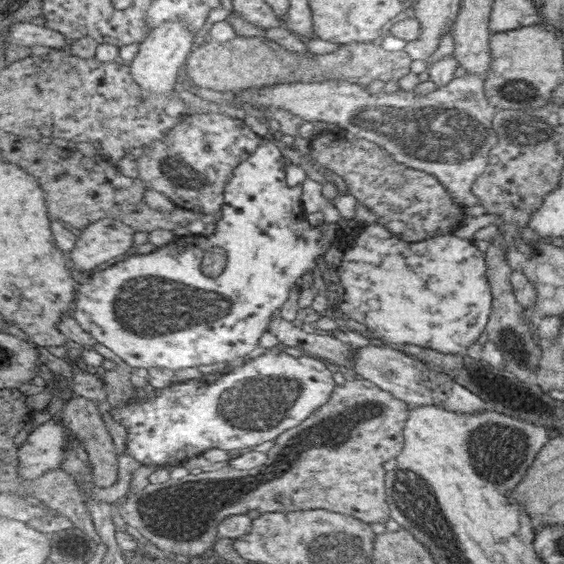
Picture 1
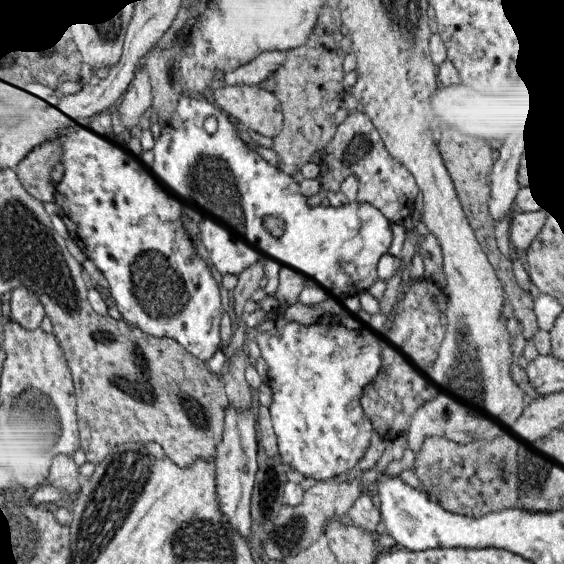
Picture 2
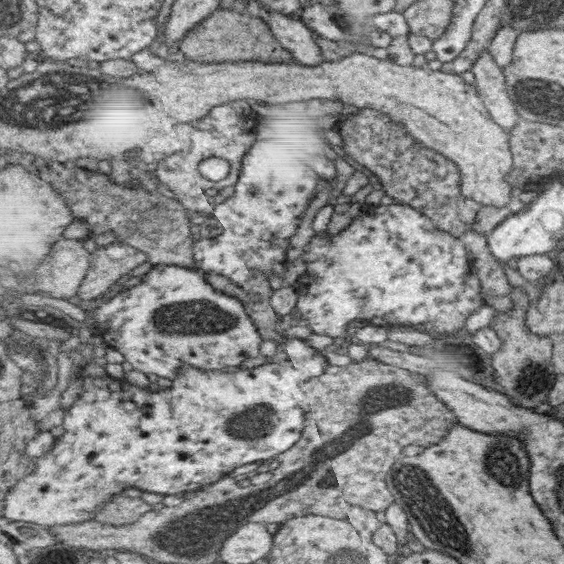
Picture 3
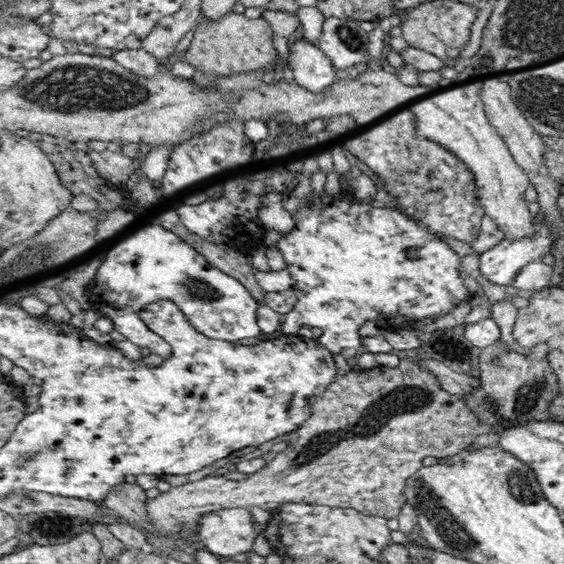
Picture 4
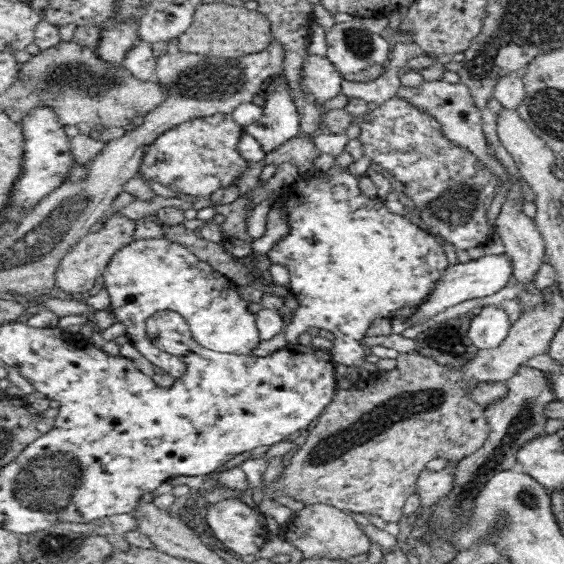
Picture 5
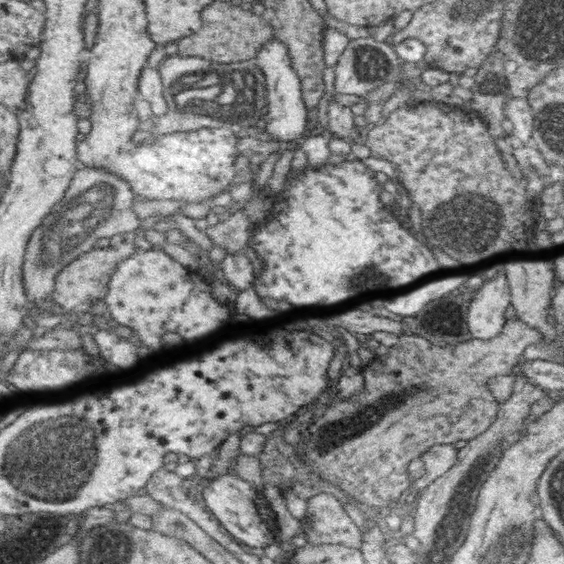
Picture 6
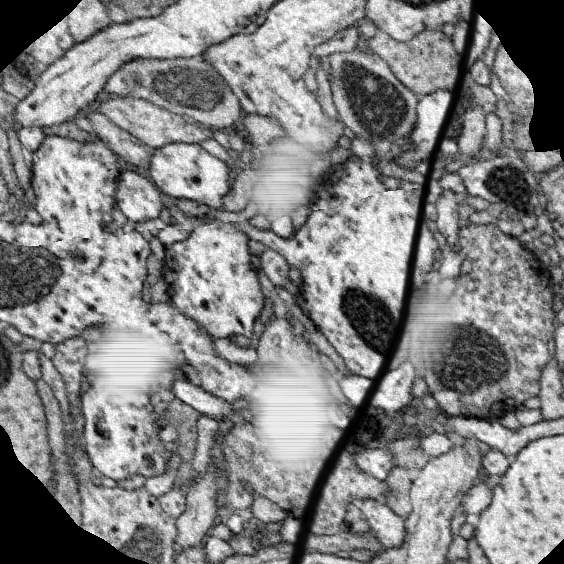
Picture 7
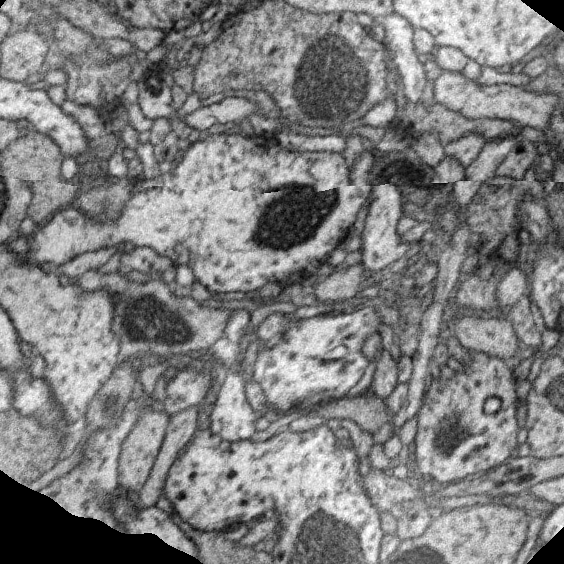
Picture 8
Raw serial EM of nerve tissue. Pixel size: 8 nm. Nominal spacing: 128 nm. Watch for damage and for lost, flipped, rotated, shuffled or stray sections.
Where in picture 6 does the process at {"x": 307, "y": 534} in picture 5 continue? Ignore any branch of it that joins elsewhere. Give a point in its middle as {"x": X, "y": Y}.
{"x": 331, "y": 523}

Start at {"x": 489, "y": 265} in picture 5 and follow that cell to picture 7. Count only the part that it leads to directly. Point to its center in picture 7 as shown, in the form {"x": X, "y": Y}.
{"x": 391, "y": 393}

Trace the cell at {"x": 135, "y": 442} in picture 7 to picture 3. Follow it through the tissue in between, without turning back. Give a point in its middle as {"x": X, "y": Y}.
{"x": 247, "y": 545}

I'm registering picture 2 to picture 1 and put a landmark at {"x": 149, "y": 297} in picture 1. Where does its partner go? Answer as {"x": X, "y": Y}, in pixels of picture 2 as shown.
{"x": 219, "y": 175}

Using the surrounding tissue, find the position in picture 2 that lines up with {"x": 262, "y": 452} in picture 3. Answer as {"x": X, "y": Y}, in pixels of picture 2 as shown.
{"x": 125, "y": 301}

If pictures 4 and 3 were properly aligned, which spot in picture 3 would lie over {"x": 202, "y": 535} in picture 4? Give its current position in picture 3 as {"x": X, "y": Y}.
{"x": 216, "y": 546}

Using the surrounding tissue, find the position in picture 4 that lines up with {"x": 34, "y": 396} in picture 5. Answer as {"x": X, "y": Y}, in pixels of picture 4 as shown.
{"x": 19, "y": 375}

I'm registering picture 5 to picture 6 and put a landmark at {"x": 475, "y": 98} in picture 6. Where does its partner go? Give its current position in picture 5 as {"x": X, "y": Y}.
{"x": 472, "y": 86}

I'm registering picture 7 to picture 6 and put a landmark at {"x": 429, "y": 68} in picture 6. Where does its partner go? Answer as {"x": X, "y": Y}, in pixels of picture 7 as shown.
{"x": 545, "y": 219}

